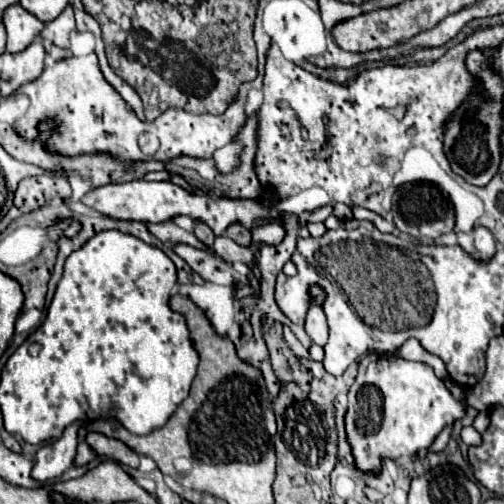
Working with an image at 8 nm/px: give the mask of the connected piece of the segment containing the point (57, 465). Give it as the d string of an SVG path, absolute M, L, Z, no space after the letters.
M77 420L75 424L65 428L65 432L59 440L39 448L39 452L35 456L35 468L31 472L31 476L35 480L39 480L39 482L53 480L53 478L61 476L67 468L73 466L73 460L77 454L77 444L79 444L79 424L83 424L83 422Z

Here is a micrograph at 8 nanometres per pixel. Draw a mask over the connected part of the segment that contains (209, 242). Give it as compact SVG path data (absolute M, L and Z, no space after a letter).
M195 220L193 224L195 224L193 234L197 236L197 240L199 240L201 244L205 244L207 248L211 248L211 246L213 246L213 242L215 242L215 234L211 232L211 228L209 228L205 222L199 222L199 220Z

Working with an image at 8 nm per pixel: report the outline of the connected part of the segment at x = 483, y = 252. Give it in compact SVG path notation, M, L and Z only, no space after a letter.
M475 226L471 232L457 232L459 246L477 260L487 260L495 254L495 238L483 226Z

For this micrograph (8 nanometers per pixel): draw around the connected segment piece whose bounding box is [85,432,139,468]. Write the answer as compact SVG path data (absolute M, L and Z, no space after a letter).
M87 432L85 442L99 454L99 456L107 456L119 464L131 466L131 468L139 468L139 454L135 450L131 450L127 444L123 444L121 440L115 438L107 438L99 432Z

